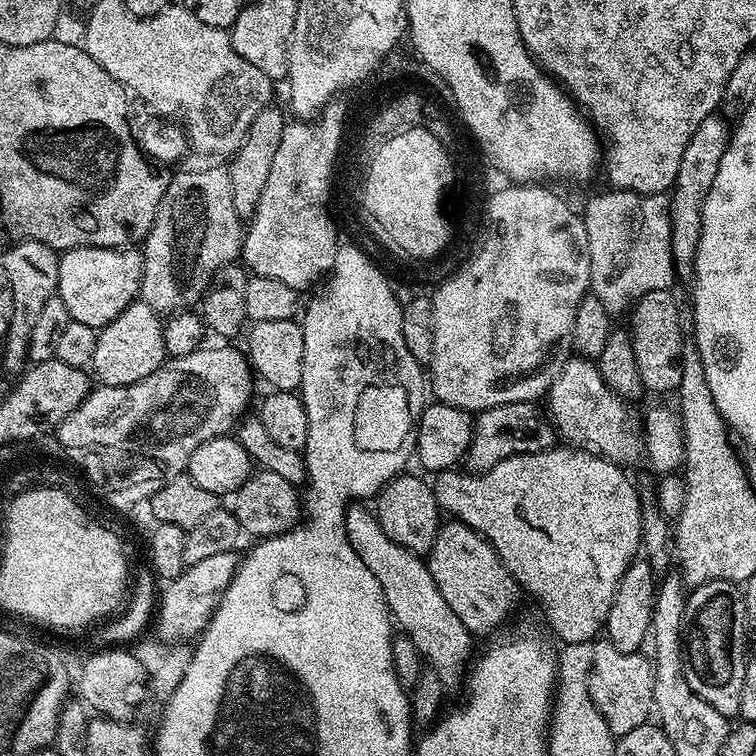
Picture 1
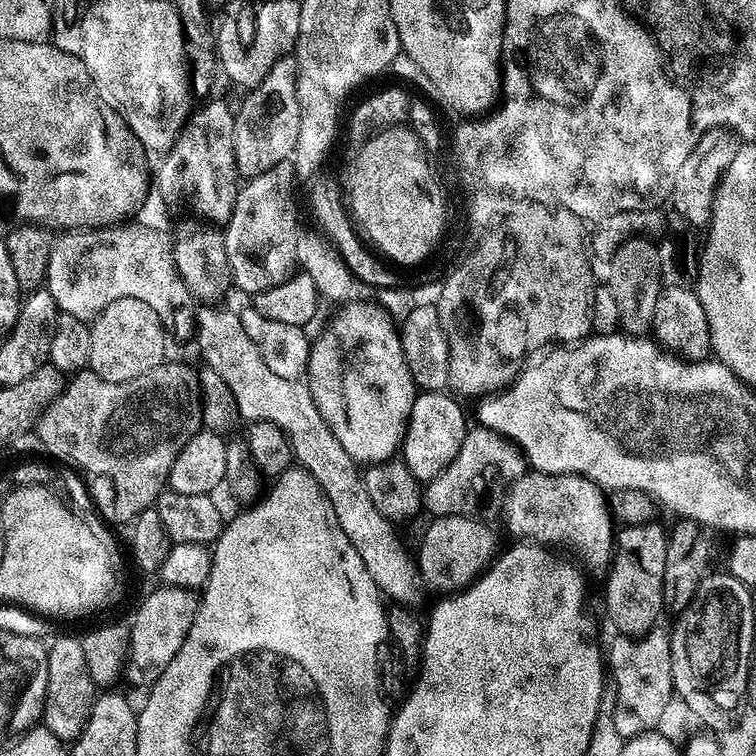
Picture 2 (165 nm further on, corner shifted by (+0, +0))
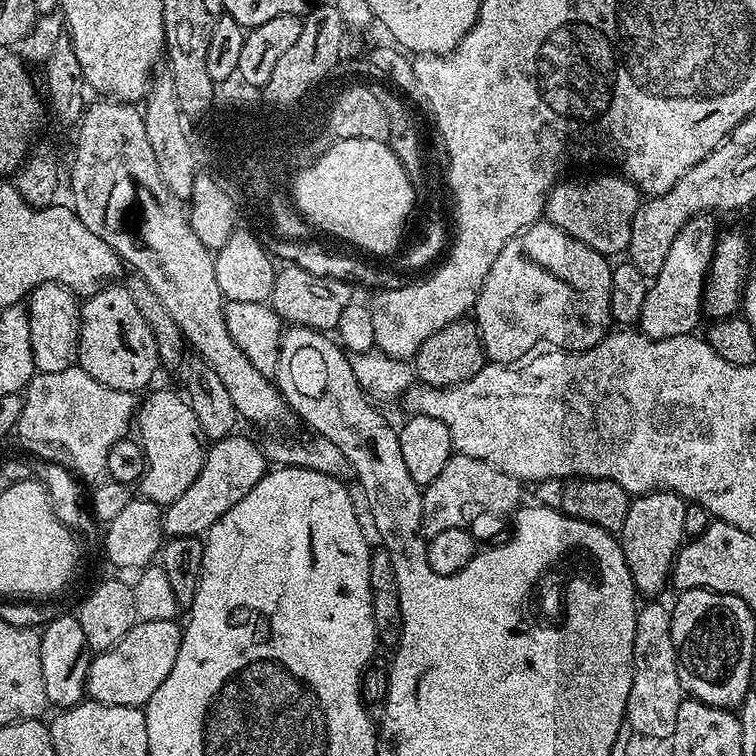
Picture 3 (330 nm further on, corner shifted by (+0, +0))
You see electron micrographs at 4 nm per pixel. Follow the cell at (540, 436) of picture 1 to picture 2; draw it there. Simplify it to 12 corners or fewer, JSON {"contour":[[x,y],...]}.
{"contour":[[469,427],[454,462],[422,488],[429,517],[496,512],[496,480],[526,461],[511,441]]}

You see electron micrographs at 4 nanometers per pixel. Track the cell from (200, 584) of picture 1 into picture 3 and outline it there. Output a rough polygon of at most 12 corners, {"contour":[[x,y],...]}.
{"contour":[[176,620],[139,621],[88,662],[99,704],[147,705],[178,658]]}

